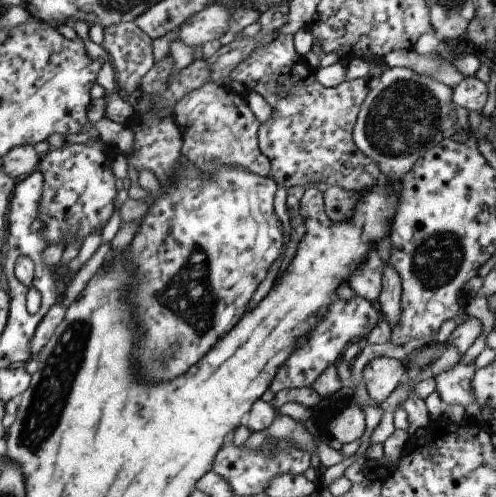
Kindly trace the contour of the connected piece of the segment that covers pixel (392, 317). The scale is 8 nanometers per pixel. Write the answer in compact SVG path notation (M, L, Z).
M389 259L384 260L383 264L381 294L377 301L380 304L382 316L393 327L399 322L401 314L401 279Z

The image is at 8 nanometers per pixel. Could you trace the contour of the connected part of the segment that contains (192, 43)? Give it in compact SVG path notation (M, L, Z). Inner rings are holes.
M221 5L205 7L179 27L179 39L187 48L202 48L207 42L220 39L229 26L228 9Z

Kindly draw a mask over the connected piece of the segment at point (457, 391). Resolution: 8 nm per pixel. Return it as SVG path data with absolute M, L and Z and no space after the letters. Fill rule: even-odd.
M460 360L447 372L434 376L437 383L436 391L446 406L461 405L466 409L477 403L471 388L475 371L474 363L465 364Z

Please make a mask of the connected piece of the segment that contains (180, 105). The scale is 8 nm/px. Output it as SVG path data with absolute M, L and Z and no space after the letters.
M208 81L175 103L173 117L183 137L181 154L201 172L209 175L224 165L238 165L259 176L269 177L270 160L259 148L261 123L250 111L244 95Z

